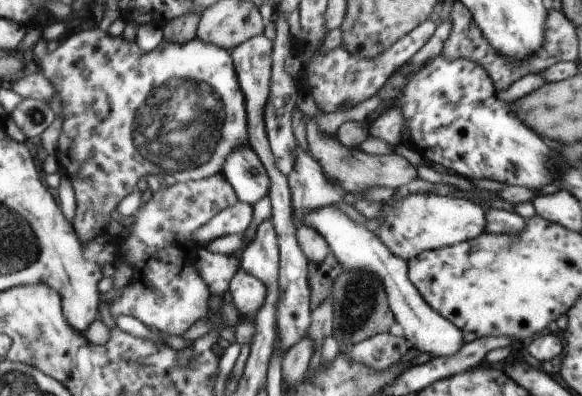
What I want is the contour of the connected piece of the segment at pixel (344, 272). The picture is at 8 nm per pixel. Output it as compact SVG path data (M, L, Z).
M342 266L336 279L332 281L332 291L329 297L332 301L333 313L331 336L340 341L343 349L376 333L386 333L388 327L392 325L392 312L384 287L368 271L350 271Z

